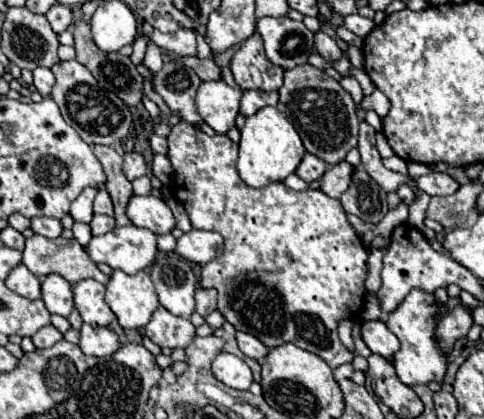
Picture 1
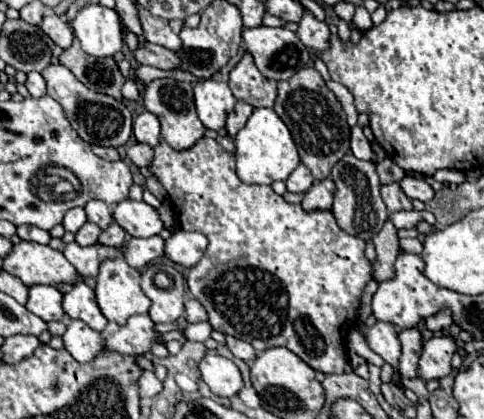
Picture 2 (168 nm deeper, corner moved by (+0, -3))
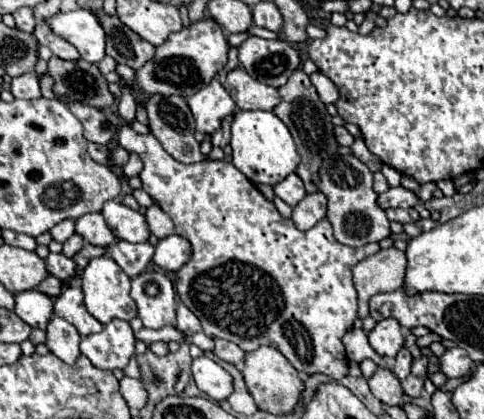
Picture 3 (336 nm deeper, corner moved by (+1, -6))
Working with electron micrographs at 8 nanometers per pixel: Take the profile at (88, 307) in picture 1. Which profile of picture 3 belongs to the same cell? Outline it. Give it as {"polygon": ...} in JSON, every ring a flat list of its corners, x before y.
{"polygon":[[71,285,67,287,57,299,55,299,55,307,53,313,57,317,67,319,71,325,77,327,77,331,85,337,91,333,99,333,103,329,103,325,87,311,85,303,83,303,83,291,79,285]]}

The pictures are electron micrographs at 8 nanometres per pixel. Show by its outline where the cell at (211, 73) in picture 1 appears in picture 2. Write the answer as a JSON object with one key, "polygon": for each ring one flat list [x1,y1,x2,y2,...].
{"polygon":[[140,44,136,50,134,50,134,58,138,64,148,64,148,66,156,66,156,68,162,68,162,70,174,70,180,60,176,60,176,54,164,46,158,46,158,44]]}

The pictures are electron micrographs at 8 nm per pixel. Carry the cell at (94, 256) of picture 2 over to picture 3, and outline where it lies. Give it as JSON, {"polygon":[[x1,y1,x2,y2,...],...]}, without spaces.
{"polygon":[[49,253,47,269,59,279,75,279,75,261,67,259,63,253]]}

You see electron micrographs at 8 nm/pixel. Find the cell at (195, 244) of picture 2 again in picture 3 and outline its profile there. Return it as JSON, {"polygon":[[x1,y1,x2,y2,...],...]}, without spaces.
{"polygon":[[169,235,155,247,153,261,165,271,179,271,191,259,191,243,181,235]]}

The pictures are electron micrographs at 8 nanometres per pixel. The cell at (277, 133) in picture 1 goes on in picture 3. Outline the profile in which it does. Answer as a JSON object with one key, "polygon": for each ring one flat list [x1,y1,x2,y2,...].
{"polygon":[[237,111,231,125,233,165,255,185,281,183,299,165,293,137,273,111]]}

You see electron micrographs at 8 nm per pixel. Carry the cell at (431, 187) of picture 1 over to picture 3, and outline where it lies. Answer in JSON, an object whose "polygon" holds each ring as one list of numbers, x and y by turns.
{"polygon":[[403,185,393,187,393,189,389,189,389,191,379,195,379,205,383,209,389,209,389,207,403,207,403,209,407,209,407,207,415,207,419,203,421,203,421,199,413,191,409,191,407,187,403,187]]}

